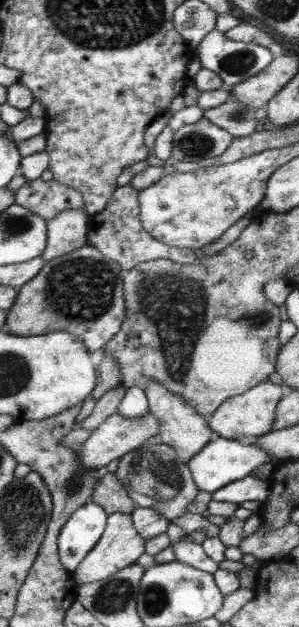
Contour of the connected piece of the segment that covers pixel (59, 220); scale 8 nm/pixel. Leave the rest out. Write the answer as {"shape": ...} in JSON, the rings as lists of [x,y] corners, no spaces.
{"shape":[[[66,209],[47,221],[45,261],[68,254],[88,242],[89,217],[86,209]]]}

